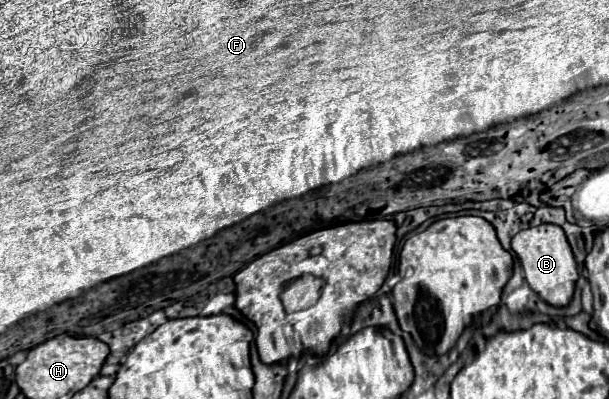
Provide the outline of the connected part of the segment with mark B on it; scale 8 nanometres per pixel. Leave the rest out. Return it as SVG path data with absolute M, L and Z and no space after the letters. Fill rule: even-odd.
M542 223L538 227L528 227L512 237L512 249L518 255L526 281L546 303L554 307L564 307L570 303L574 285L578 279L578 267L570 249L570 243L562 231L562 227L552 223Z

